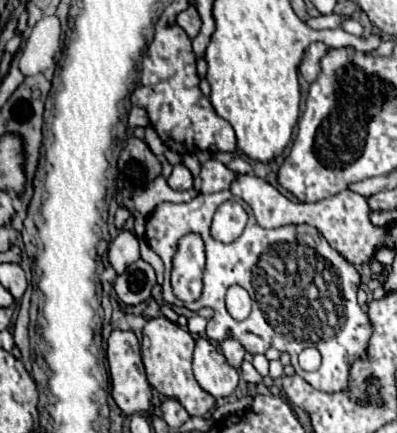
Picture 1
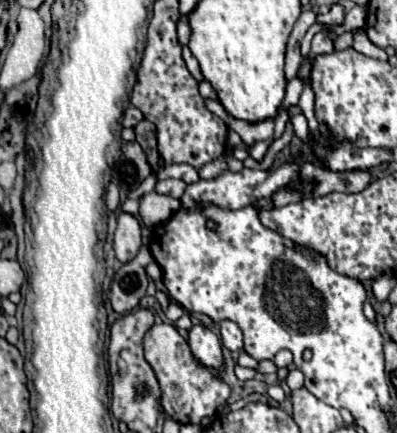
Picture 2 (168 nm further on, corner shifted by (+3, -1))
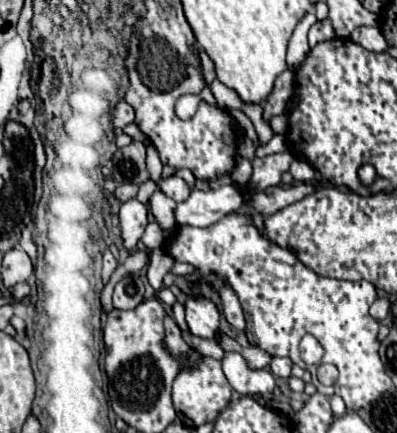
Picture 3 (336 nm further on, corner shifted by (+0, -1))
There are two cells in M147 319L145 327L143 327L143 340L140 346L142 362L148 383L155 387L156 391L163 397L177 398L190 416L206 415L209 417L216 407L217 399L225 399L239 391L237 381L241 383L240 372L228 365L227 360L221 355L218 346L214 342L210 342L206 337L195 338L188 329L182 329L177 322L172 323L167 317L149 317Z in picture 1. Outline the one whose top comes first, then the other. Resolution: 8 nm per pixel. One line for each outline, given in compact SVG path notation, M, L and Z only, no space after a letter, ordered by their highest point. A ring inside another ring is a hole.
M167 317L147 318L143 327L140 351L146 371L148 383L165 398L175 397L182 403L190 416L209 417L216 407L216 400L197 383L192 371L193 354L196 338L188 329L182 329L177 322L171 322Z
M206 337L196 338L192 371L203 392L215 400L225 399L239 391L237 381L241 383L240 372L228 365L218 346Z

